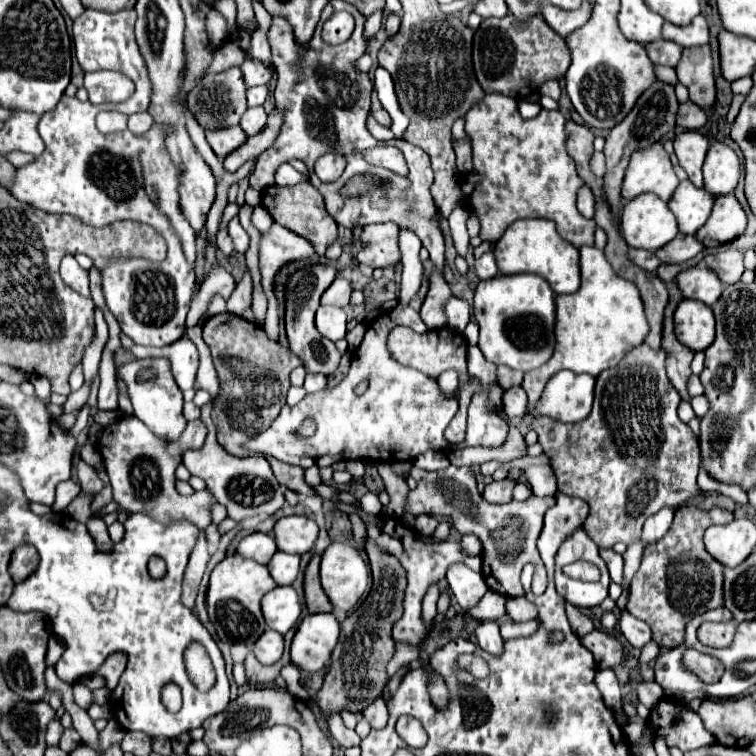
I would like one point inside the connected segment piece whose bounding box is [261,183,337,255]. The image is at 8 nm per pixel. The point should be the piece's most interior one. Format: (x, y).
(301, 208)

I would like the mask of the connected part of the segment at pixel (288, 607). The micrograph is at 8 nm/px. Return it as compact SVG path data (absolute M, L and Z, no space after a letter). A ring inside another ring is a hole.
M275 587L261 601L265 623L285 635L301 615L301 603L293 587Z

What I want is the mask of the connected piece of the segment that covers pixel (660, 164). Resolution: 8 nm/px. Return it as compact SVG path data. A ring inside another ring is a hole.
M653 143L651 147L631 155L621 195L629 201L641 193L655 193L659 199L669 201L677 185L679 179L673 171L667 151L661 143Z

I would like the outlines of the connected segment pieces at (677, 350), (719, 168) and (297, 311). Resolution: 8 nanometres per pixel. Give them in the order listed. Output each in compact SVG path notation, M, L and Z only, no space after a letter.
M665 315L663 319L663 343L661 349L667 351L667 377L671 379L671 383L675 385L675 389L679 391L679 395L689 401L687 395L687 379L691 375L691 361L693 361L693 351L687 349L685 345L681 345L675 339L673 333L673 317Z
M713 143L703 163L705 191L711 195L725 195L737 187L739 181L739 157L725 143Z
M311 265L307 269L297 271L289 285L287 285L287 295L285 295L285 327L287 327L287 337L289 337L289 347L299 359L303 359L303 367L307 373L323 373L329 375L333 369L339 367L341 353L337 351L333 341L327 341L319 331L315 329L315 311L319 307L319 297L323 291L331 285L335 279L335 273L329 265Z

